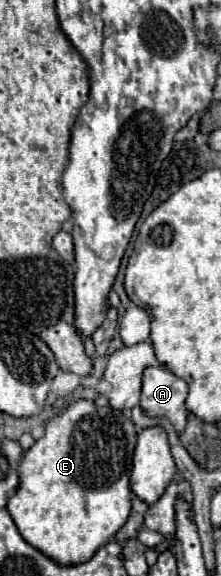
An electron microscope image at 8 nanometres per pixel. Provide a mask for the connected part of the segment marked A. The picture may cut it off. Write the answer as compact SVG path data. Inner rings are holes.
M148 366L142 374L142 400L140 408L146 416L166 416L178 434L186 428L188 410L184 406L188 384L174 376L164 366Z

